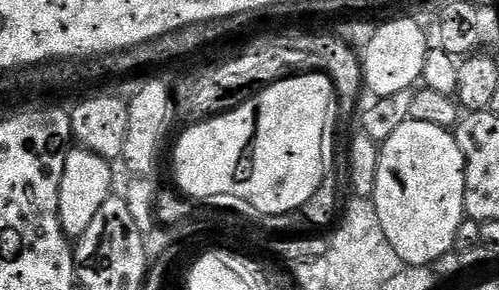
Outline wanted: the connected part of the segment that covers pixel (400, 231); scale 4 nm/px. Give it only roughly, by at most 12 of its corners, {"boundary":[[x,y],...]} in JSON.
{"boundary":[[407,120],[371,203],[405,265],[432,266],[465,215],[456,136]]}

